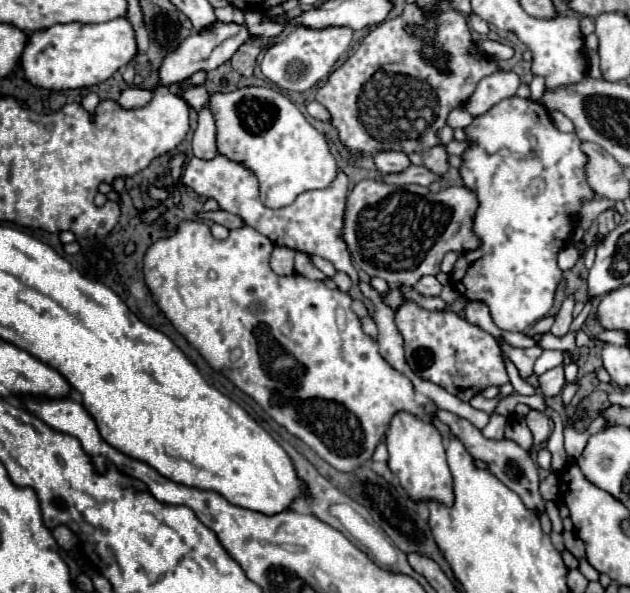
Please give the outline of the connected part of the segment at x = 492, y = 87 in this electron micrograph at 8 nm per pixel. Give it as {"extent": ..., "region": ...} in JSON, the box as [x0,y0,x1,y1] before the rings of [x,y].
{"extent":[463,71,519,115],"region":[[[495,71],[477,83],[477,89],[463,105],[471,115],[489,111],[501,99],[513,97],[519,87],[519,75],[513,71]]]}

